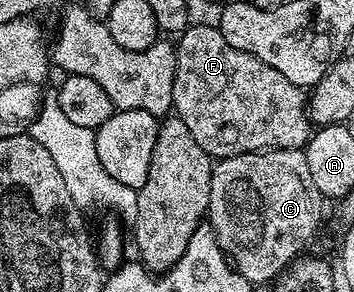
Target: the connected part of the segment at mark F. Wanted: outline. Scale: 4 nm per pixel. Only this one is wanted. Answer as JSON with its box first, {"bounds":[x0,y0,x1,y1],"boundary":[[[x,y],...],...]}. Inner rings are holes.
{"bounds":[175,24,310,160],"boundary":[[[190,24],[175,42],[175,117],[187,124],[191,136],[214,160],[258,154],[261,150],[299,150],[309,143],[310,131],[297,130],[293,101],[298,83],[287,80],[263,60],[227,44],[220,29]]]}

